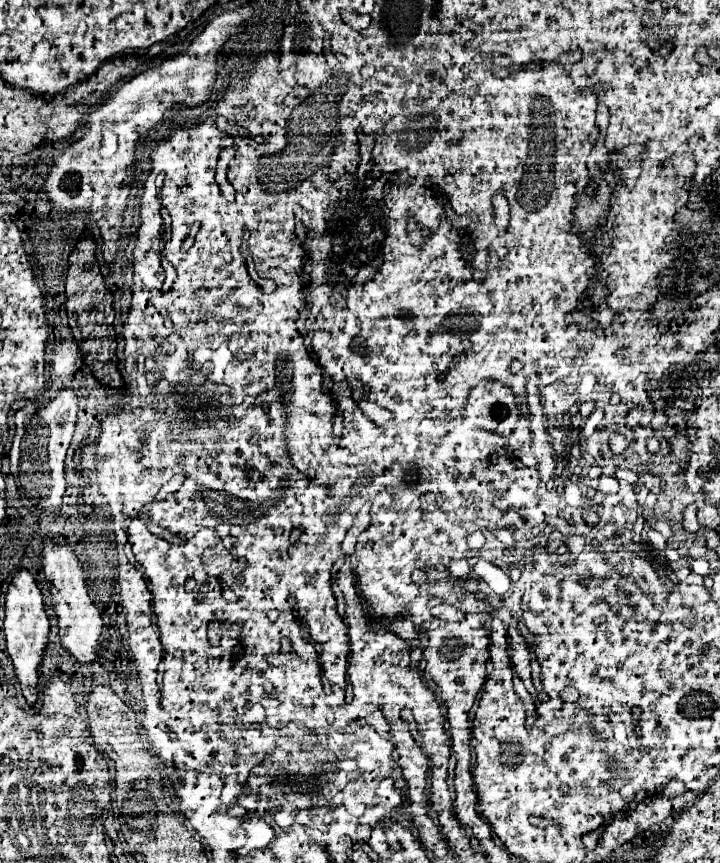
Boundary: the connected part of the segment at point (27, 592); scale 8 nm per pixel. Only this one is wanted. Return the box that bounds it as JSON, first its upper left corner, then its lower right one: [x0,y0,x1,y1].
[4,568,50,706]

